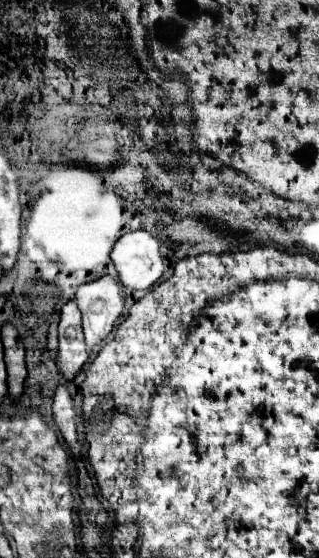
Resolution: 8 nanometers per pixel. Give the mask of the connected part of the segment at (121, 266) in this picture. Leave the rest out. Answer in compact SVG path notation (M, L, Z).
M132 231L116 241L110 257L124 287L146 291L162 277L168 259L160 247L162 241L148 231Z

